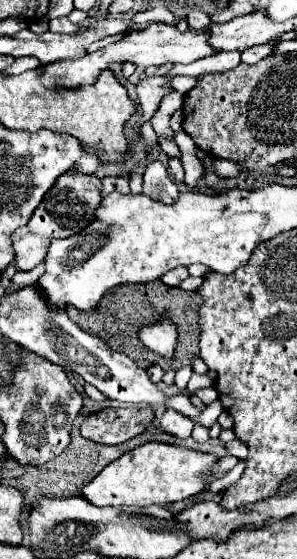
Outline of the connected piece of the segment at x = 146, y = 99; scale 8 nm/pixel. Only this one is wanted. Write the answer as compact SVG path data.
M146 76L136 84L136 94L142 106L142 122L148 122L152 118L152 114L156 112L162 96L170 90L172 86L162 78L162 76Z

